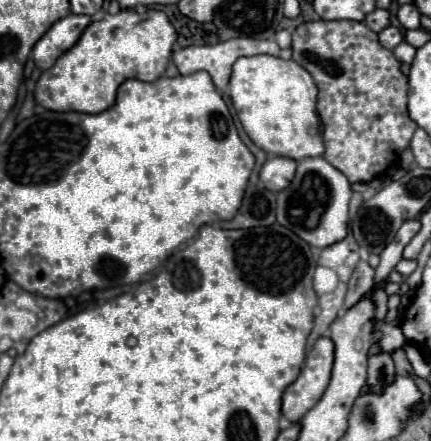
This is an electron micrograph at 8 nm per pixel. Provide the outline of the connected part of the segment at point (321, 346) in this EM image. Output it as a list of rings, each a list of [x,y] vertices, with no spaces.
[[[319,338],[309,350],[299,378],[289,384],[283,392],[281,414],[289,422],[299,422],[305,412],[309,412],[317,400],[323,396],[333,366],[333,342],[329,338]]]

